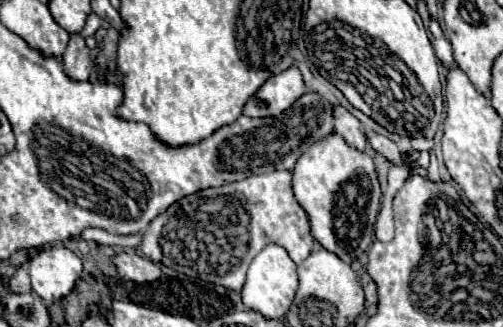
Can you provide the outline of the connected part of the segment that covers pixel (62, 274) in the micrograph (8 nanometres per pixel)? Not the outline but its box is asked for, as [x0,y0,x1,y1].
[29,245,81,303]

